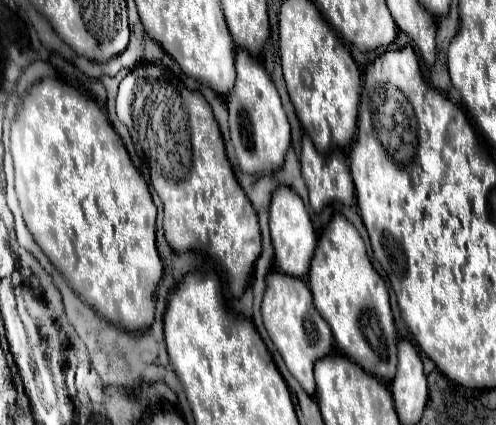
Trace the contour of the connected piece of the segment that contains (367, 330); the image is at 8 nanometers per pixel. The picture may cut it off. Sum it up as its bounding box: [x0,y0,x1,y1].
[309,214,397,384]

